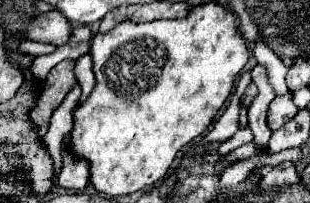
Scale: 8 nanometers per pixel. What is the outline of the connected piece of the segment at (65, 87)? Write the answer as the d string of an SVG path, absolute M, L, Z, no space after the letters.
M63 60L59 62L47 76L45 80L45 88L41 90L39 102L37 106L31 110L31 120L33 124L39 128L39 134L43 136L47 132L49 126L49 118L53 114L53 110L63 102L65 94L71 90L71 86L75 84L75 74L73 74L73 62L71 60Z

